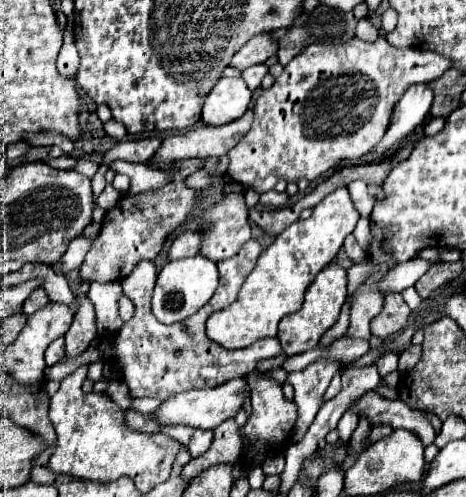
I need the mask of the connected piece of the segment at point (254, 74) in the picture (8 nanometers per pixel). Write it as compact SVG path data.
M253 65L253 67L249 67L249 69L245 69L245 71L241 73L243 81L247 83L247 87L249 87L251 91L261 85L261 79L263 79L265 75L267 75L267 67L265 67L265 65Z

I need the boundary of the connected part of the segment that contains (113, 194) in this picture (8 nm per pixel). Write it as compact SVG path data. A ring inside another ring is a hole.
M108 184L97 198L96 205L105 211L108 211L117 204L120 196L121 194L112 186L112 184Z

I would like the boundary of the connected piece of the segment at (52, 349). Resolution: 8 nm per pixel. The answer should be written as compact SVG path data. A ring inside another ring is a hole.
M55 339L45 351L45 361L47 361L47 365L55 365L55 363L59 363L63 359L65 359L65 341Z

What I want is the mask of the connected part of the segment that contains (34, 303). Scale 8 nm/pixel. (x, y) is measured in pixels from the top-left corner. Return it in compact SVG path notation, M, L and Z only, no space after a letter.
M37 287L37 289L27 297L27 301L25 301L25 313L27 313L27 315L31 315L31 313L35 313L37 309L45 307L47 303L49 303L47 293L45 293L41 287Z

